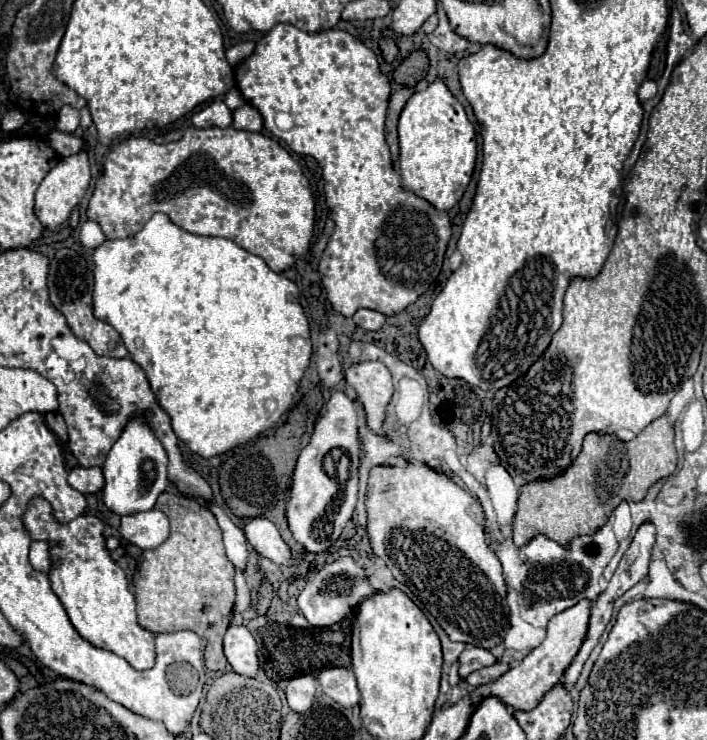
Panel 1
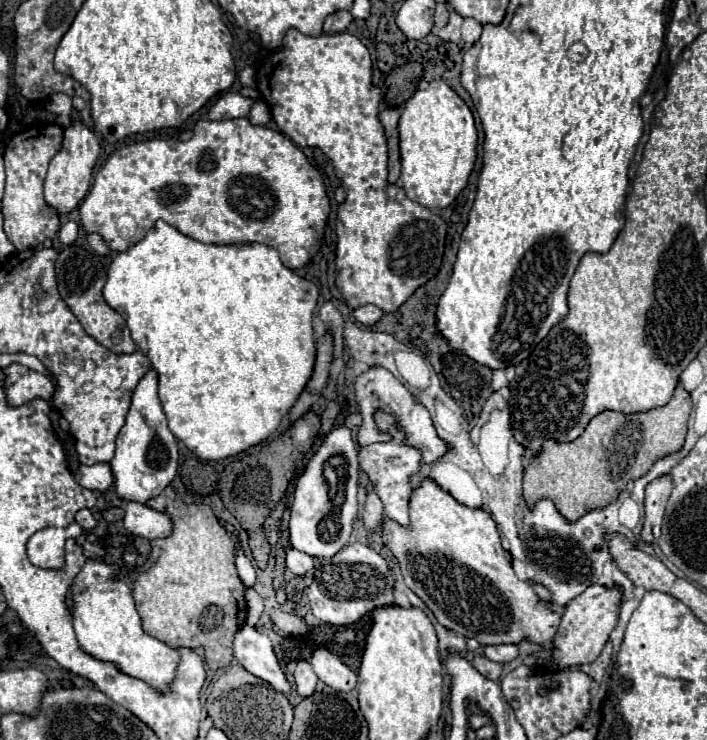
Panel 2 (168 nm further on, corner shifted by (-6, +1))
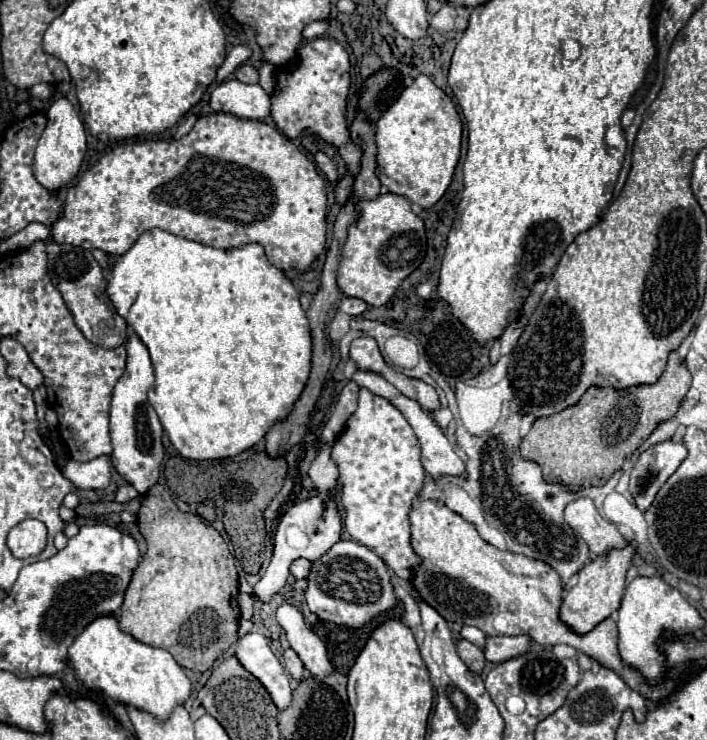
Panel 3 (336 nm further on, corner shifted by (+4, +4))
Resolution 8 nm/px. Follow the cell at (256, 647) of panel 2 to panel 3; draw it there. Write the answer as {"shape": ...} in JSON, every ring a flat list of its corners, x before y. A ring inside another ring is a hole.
{"shape":[[250,632,242,636,236,642,236,658,250,674,254,674,264,684,278,710,290,706,292,688,288,674,270,650,270,640,264,634]]}

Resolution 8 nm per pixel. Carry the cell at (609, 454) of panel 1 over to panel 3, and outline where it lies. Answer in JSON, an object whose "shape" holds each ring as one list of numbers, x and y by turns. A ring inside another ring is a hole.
{"shape":[[670,352,666,362,666,370,662,378,650,386,630,386,626,390,618,390,612,386,590,386,586,394,566,410,558,414,550,414,550,418,536,418,530,432,522,438,520,452,524,458,534,460,542,466,544,478,548,482,562,482,568,484,570,490,580,490,584,486,602,486,606,480,622,466,622,462,652,434,658,422,672,418,690,388,690,372,678,352]]}

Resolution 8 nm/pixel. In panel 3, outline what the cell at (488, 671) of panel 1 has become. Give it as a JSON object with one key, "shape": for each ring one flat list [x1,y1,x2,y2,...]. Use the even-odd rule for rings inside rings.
{"shape":[[460,640,456,644,456,650,458,650,458,656,464,660,464,664,472,670,472,672,482,672,484,664,486,664,486,658,484,658,484,652,474,646,472,642,468,640]]}

